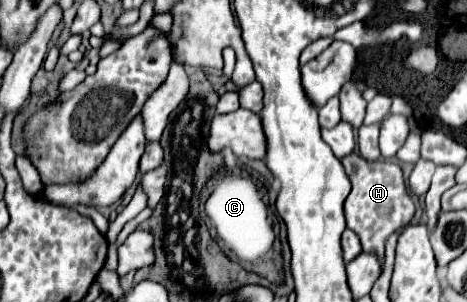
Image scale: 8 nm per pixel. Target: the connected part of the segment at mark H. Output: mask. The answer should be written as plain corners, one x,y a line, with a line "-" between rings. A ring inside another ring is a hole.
349,153
341,159
345,173
353,185
347,201
345,201
345,217
347,229
355,231
361,239
365,253
375,253
381,267
385,263
385,241
391,233
401,227
407,227
415,215
415,203
407,195
403,171
393,161
365,161
357,153

